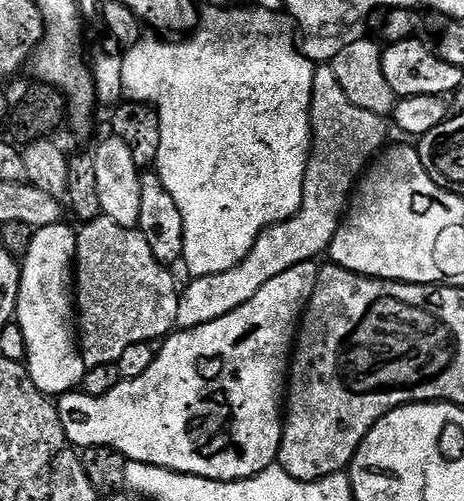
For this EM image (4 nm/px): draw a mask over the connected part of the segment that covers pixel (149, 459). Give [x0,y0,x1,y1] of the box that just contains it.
[56,261,319,483]

